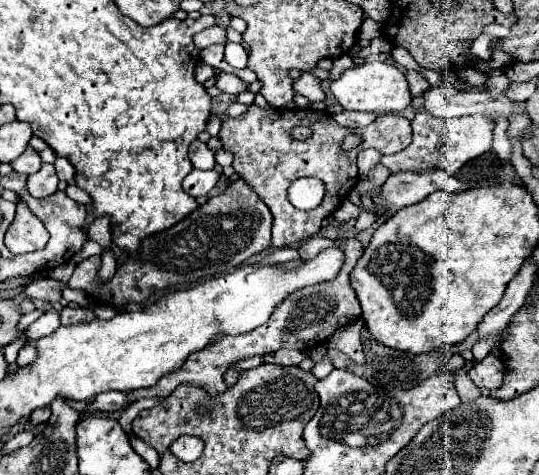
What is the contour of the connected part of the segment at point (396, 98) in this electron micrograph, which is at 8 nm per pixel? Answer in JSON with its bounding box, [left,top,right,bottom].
[331,63,411,113]

